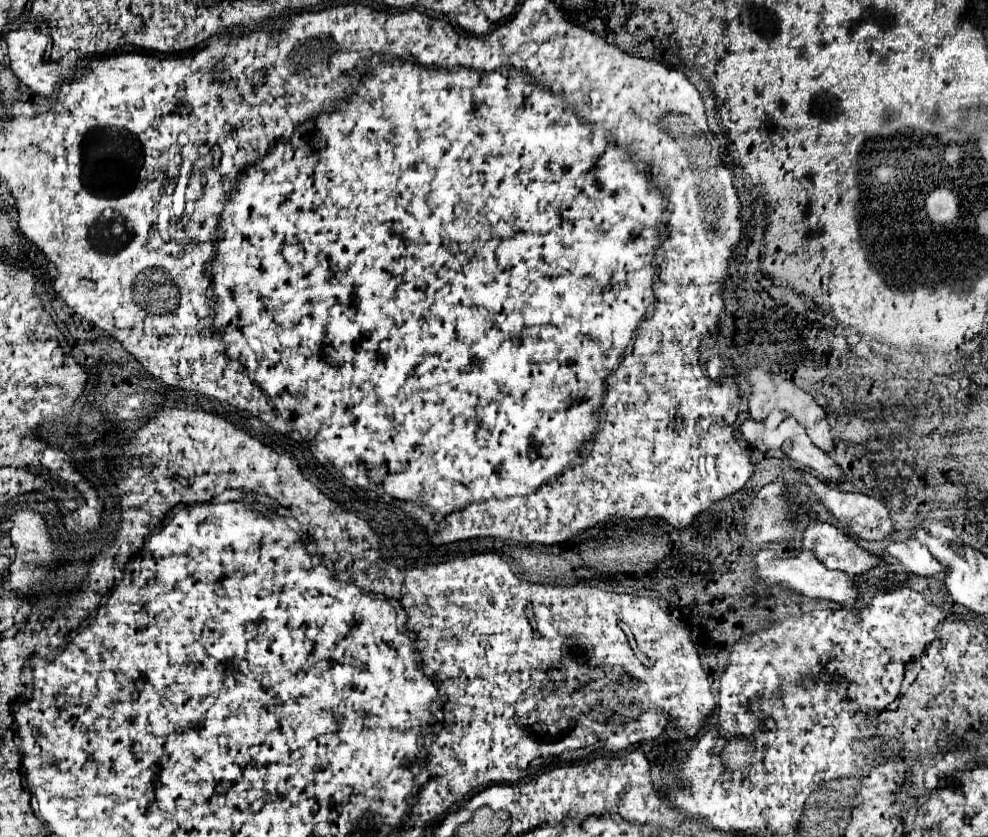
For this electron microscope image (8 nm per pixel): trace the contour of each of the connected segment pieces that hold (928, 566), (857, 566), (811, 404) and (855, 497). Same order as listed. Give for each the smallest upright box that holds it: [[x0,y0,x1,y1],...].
[[884,539,944,577],[802,523,880,575],[746,367,836,453],[804,473,894,541]]

